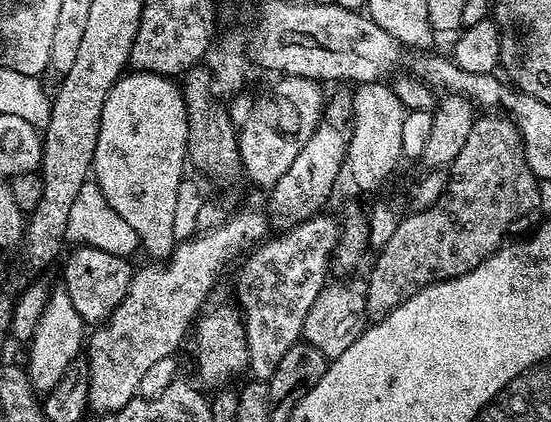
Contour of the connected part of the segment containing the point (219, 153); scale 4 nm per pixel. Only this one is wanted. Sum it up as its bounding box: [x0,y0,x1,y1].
[183,67,242,185]

